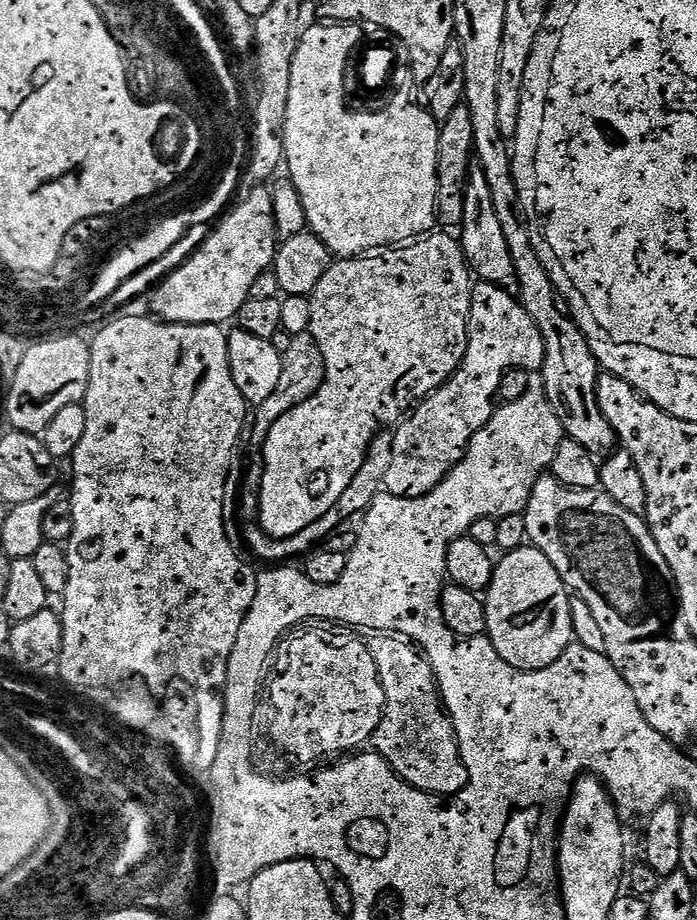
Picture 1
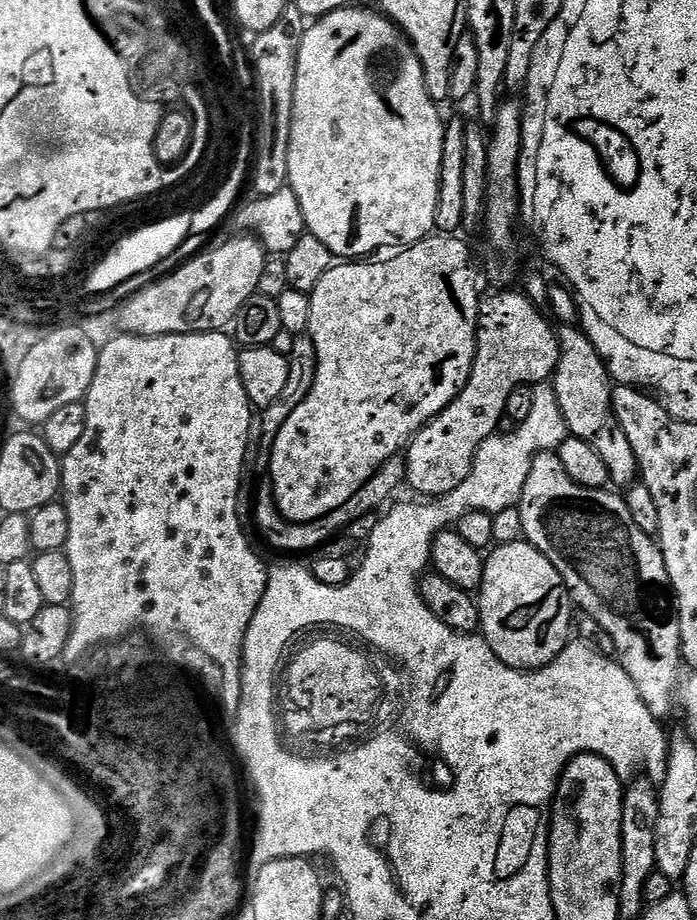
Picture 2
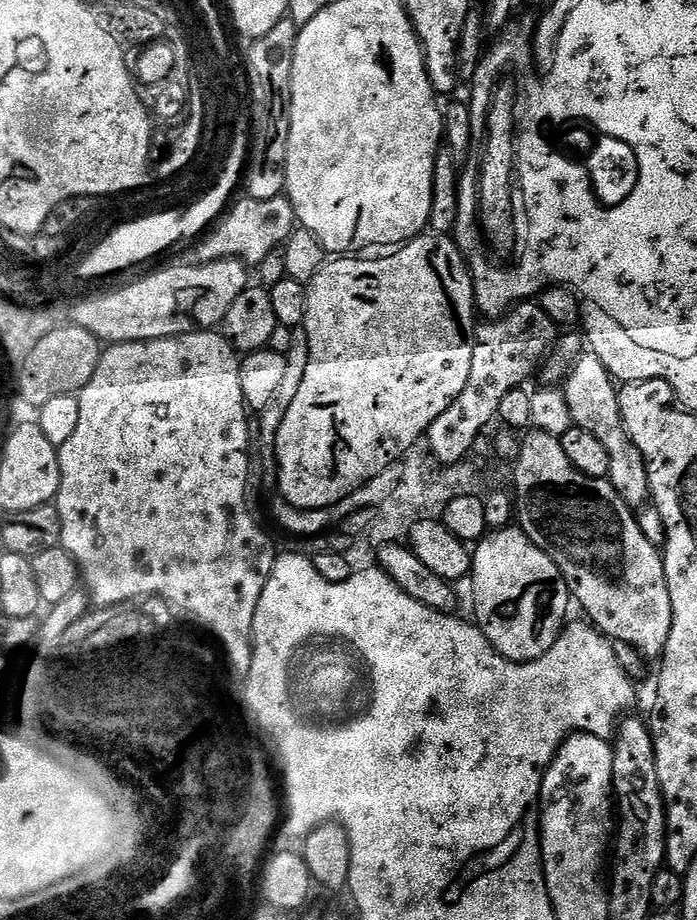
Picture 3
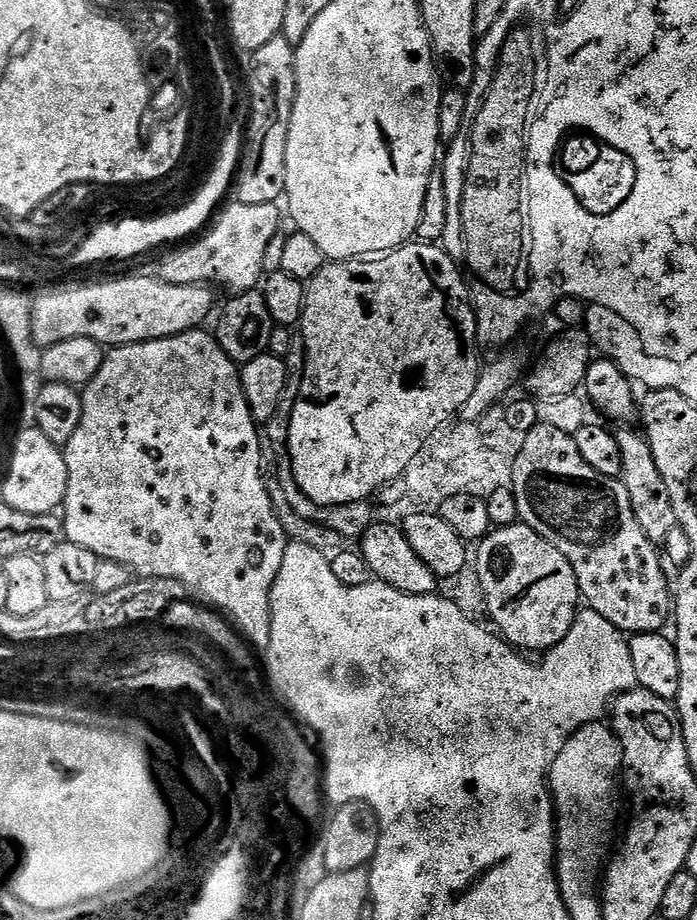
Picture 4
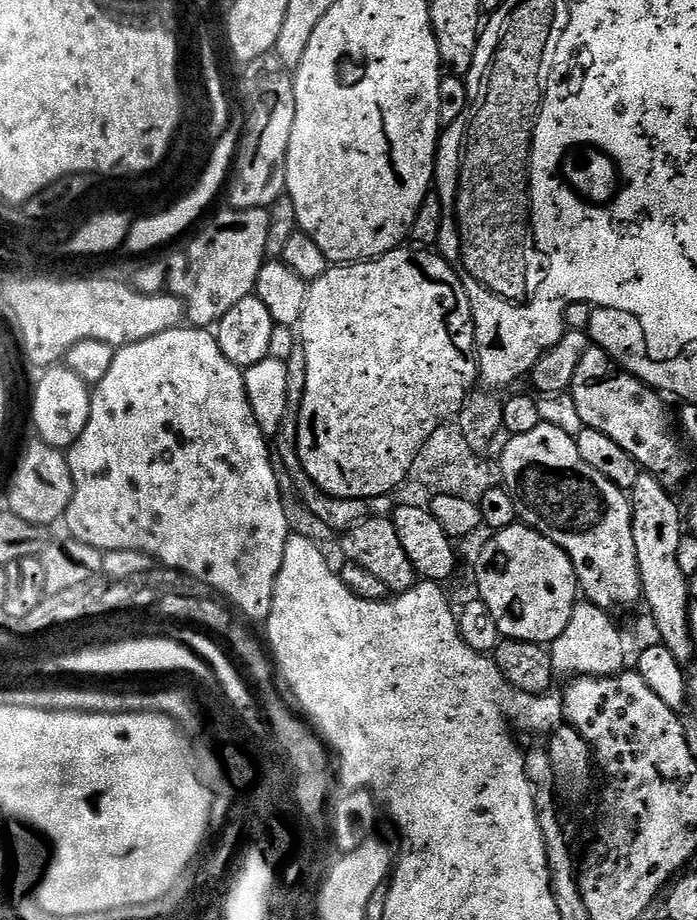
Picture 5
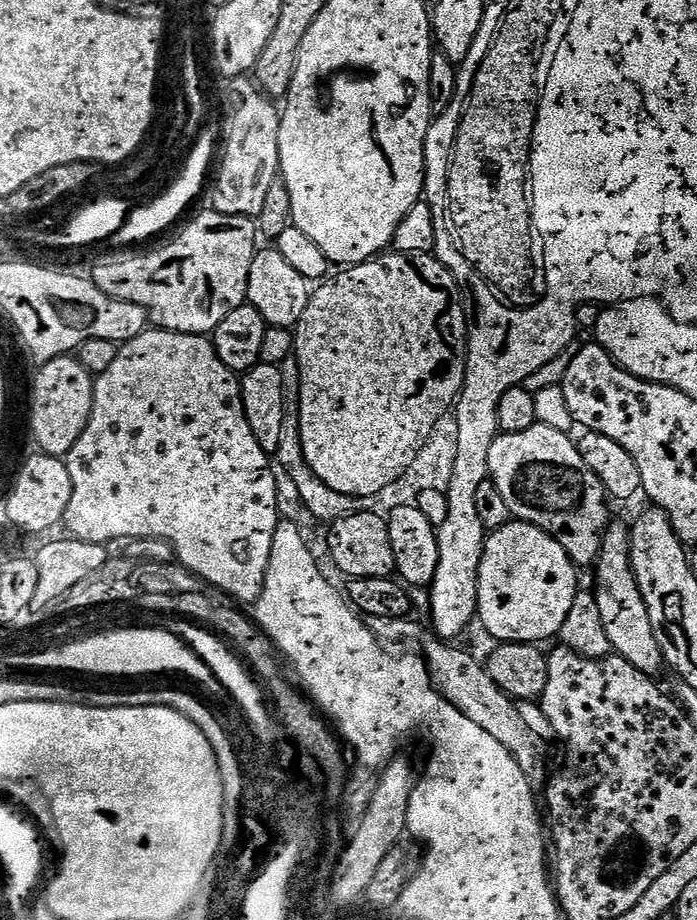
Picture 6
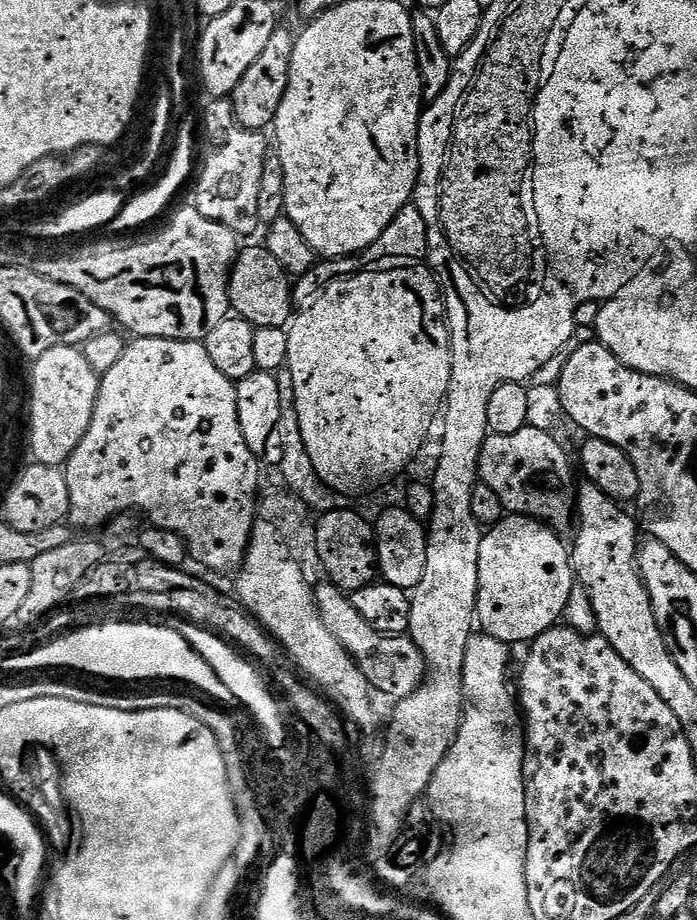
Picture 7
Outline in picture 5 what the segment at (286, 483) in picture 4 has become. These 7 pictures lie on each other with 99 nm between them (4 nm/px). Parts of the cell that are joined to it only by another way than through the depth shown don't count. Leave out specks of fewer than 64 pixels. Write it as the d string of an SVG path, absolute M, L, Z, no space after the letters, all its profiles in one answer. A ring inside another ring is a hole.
M297 342L294 346L290 358L285 360L287 366L286 374L286 411L282 417L282 424L279 427L278 434L273 439L273 447L276 453L277 461L281 469L288 474L294 488L303 504L310 510L311 514L320 520L326 527L338 532L347 531L349 527L360 524L367 520L371 515L377 515L383 511L383 504L386 503L383 497L374 500L364 499L342 499L337 496L330 496L321 491L319 487L306 474L301 466L300 459L297 456L297 418L300 414L300 406L304 397L306 384L306 356L302 346Z

